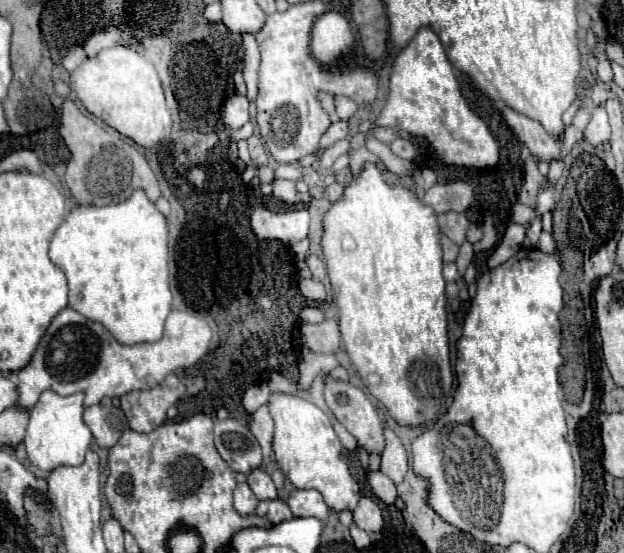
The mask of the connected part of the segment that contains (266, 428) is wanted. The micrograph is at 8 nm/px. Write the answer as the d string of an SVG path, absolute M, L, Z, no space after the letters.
M261 406L257 412L253 412L253 420L251 420L249 428L251 428L251 434L259 442L261 450L263 450L263 456L271 458L273 456L273 448L271 448L271 442L273 442L273 418L271 418L267 406Z

